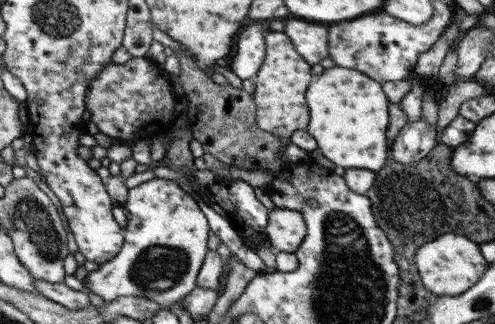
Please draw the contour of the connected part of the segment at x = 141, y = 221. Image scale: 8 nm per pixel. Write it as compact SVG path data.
M157 177L129 190L123 205L127 213L127 225L122 228L124 242L121 251L109 262L100 264L97 270L87 274L83 281L84 291L88 289L96 293L104 303L124 295L152 299L159 305L171 305L176 301L182 301L196 288L198 273L208 252L207 237L209 237L210 228L205 214L201 212L195 200L191 194L185 192L173 181Z

